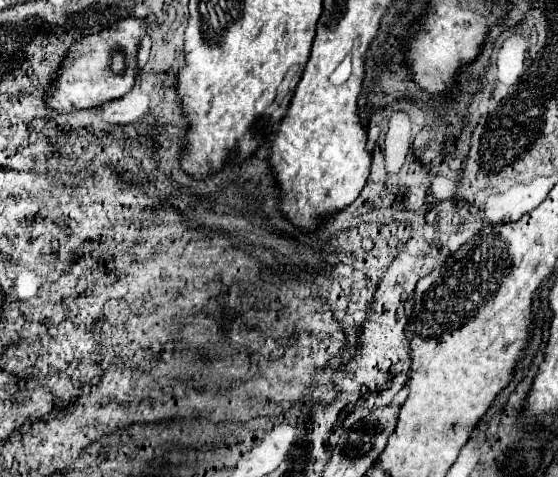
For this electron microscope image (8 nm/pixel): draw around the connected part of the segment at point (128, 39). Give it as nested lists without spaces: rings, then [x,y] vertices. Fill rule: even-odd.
[[[134,17],[116,21],[98,33],[88,33],[82,39],[78,39],[68,55],[62,59],[58,73],[54,73],[50,87],[46,89],[46,105],[58,113],[72,113],[72,111],[82,111],[82,109],[92,109],[102,103],[114,101],[124,97],[126,93],[132,91],[134,81],[136,81],[136,53],[142,35],[146,33],[146,21],[138,21]],[[122,49],[126,57],[130,57],[130,65],[126,65],[126,73],[122,77],[114,77],[110,73],[110,57],[114,51]]]

